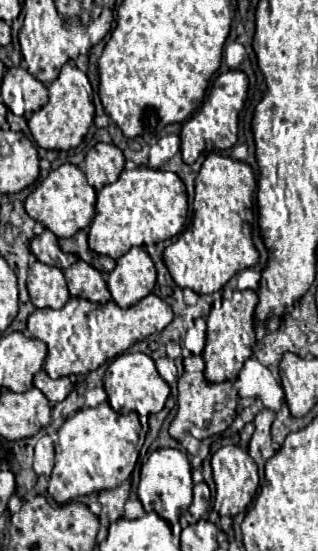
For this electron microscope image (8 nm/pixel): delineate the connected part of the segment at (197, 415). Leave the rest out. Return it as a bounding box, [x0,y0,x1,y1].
[170,354,238,442]

